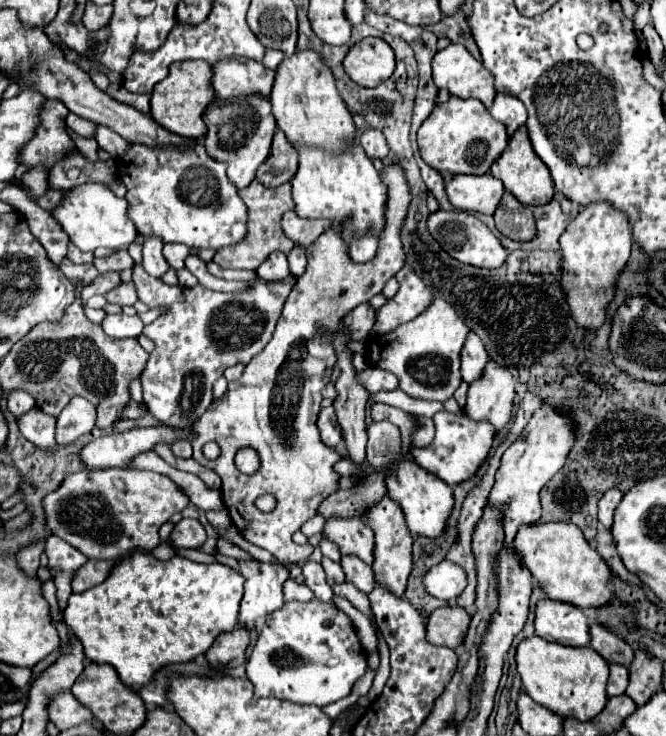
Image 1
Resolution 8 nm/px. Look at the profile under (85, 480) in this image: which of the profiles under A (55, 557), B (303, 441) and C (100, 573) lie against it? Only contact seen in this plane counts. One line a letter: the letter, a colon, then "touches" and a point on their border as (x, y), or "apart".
A: touches (70, 544)
B: touches (107, 467)
C: touches (102, 559)

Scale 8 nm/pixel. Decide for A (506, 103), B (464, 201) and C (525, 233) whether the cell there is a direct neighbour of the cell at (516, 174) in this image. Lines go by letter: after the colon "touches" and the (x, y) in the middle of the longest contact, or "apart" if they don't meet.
A: touches (516, 129)
B: touches (499, 179)
C: touches (517, 198)

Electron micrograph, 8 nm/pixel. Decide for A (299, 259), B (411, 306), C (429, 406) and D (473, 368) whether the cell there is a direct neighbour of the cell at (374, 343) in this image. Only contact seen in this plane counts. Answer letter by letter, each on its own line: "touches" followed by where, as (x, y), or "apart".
A: apart
B: touches (405, 322)
C: touches (419, 397)
D: touches (460, 356)

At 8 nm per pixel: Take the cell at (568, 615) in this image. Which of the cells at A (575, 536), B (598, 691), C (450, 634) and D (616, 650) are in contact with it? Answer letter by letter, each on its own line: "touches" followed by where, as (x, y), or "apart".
A: touches (566, 602)
B: touches (560, 643)
C: apart
D: touches (589, 635)

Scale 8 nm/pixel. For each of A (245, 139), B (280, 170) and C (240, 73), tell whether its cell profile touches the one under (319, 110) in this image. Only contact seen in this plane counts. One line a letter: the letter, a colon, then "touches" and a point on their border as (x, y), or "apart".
A: touches (272, 113)
B: touches (286, 136)
C: touches (272, 85)

